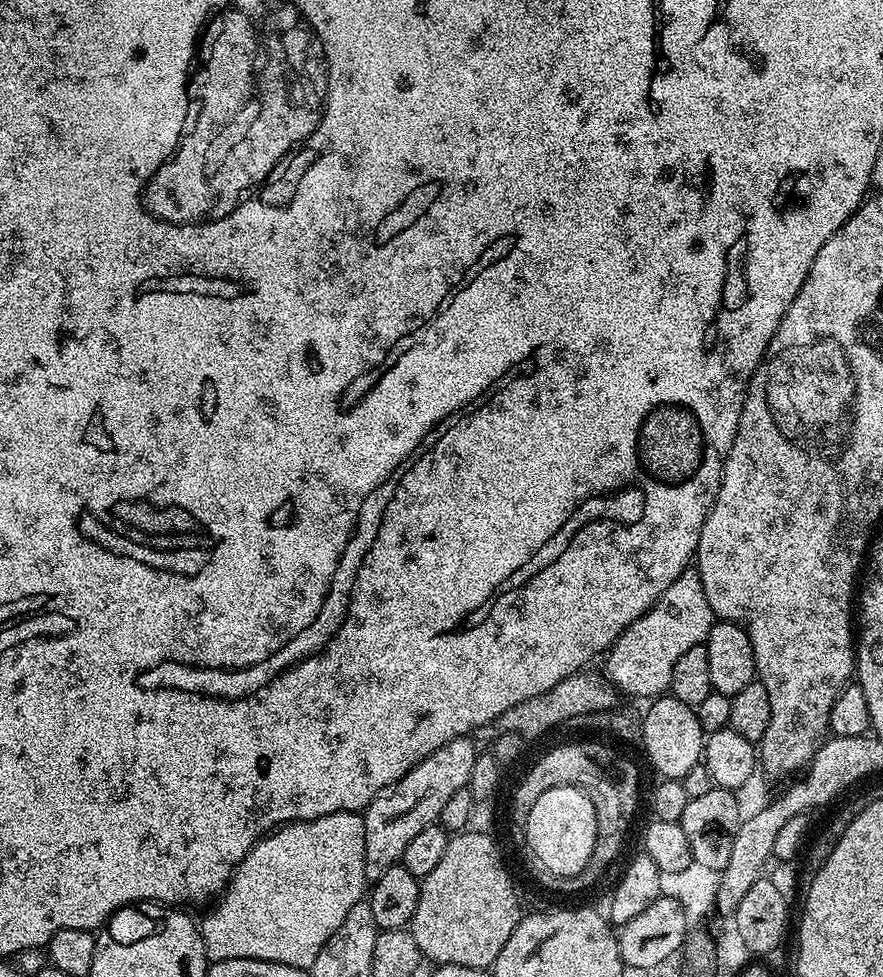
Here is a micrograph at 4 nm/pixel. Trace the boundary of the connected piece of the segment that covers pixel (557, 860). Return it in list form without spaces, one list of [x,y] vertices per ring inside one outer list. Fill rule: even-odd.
[[[558,786],[554,790],[546,790],[546,794],[542,794],[534,806],[530,806],[522,832],[541,869],[555,876],[576,876],[590,862],[594,853],[597,831],[592,799],[581,788]]]

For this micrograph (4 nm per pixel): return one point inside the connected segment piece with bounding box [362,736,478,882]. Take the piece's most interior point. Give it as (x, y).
(394, 818)

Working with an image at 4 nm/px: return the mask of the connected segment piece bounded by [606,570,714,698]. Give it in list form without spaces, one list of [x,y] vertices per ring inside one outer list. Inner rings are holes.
[[[686,570],[673,584],[664,591],[652,603],[652,608],[642,614],[632,625],[618,637],[606,653],[608,669],[606,675],[621,693],[628,696],[648,696],[647,698],[659,698],[672,687],[672,675],[674,674],[674,662],[690,650],[690,646],[698,646],[707,641],[714,623],[714,617],[710,610],[710,602],[706,602],[706,594],[702,590],[700,576],[695,570]]]

